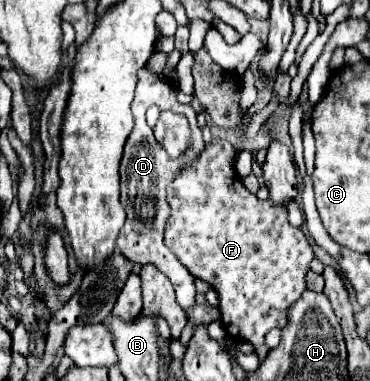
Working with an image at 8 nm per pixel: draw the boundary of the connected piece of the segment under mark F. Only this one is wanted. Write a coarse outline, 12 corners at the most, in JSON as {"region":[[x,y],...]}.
{"region":[[214,138],[166,194],[164,242],[226,334],[288,324],[314,254]]}

